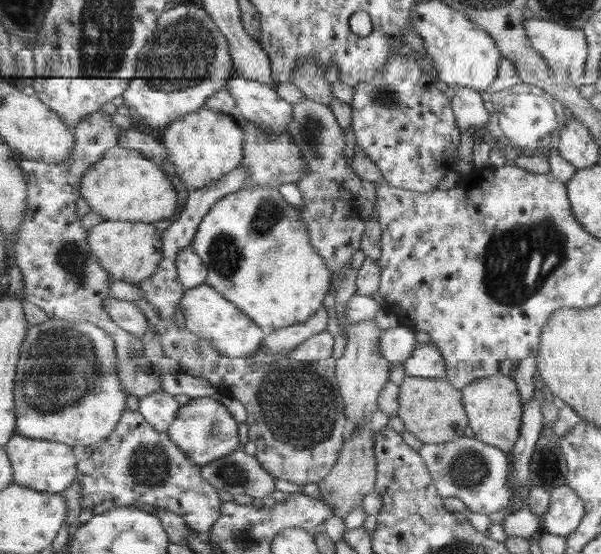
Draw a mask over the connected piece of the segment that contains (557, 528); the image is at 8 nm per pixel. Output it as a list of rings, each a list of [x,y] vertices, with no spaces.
[[[568,484],[551,492],[549,510],[542,516],[544,532],[567,538],[579,528],[585,516],[584,500]]]

